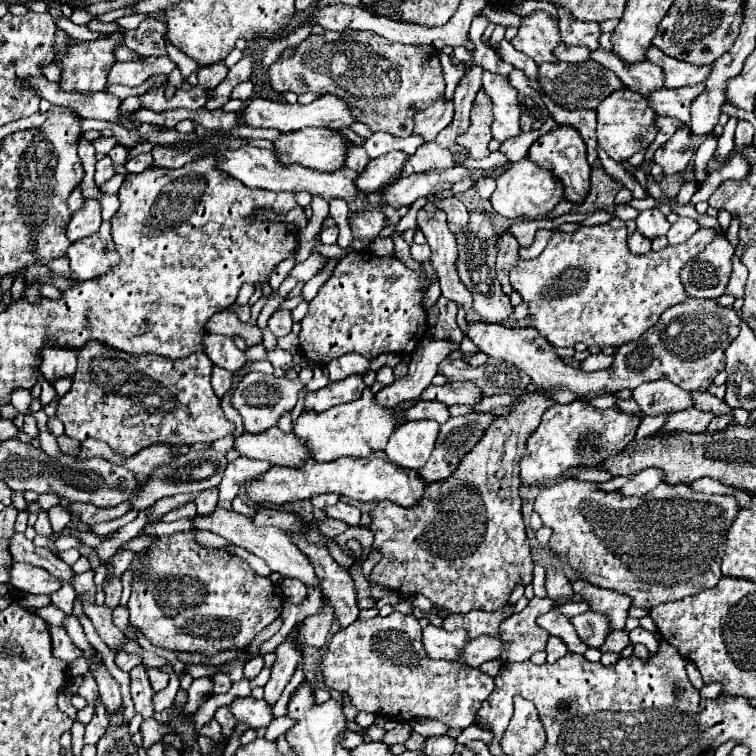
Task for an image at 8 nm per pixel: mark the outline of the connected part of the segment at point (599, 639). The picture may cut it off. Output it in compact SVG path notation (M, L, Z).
M585 612L585 614L579 614L579 616L573 616L571 618L579 638L587 644L587 646L593 646L593 648L599 648L607 634L609 634L609 626L607 626L607 620L605 616L601 616L599 612Z

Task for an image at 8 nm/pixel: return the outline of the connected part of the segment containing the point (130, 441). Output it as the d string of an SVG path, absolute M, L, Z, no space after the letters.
M99 340L87 342L79 350L79 364L73 376L71 390L59 400L57 418L65 424L65 434L73 440L97 438L107 442L119 456L131 458L139 450L151 444L195 444L195 442L215 442L223 436L235 432L235 424L223 416L219 398L211 388L211 368L213 362L205 352L195 352L191 356L171 360L157 354L147 354L147 360L135 358L129 352L105 346Z

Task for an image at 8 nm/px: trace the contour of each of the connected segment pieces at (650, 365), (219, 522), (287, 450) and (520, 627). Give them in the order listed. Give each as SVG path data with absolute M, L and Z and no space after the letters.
M687 298L685 302L665 310L657 324L649 328L637 342L623 344L615 352L615 360L601 372L583 372L563 362L553 344L535 328L507 328L501 324L467 322L467 336L481 352L525 370L543 390L569 390L579 400L603 394L617 394L623 388L635 390L643 382L667 378L691 392L705 392L713 378L725 368L725 346L737 336L737 312L727 310L713 300Z
M217 508L211 516L195 516L195 528L211 530L211 532L223 536L225 540L229 540L229 542L253 552L259 558L263 558L273 572L279 572L279 574L289 576L289 578L297 578L305 586L317 586L321 590L321 580L317 578L311 560L305 554L301 554L297 544L293 544L289 540L289 534L283 534L283 530L277 530L273 526L259 528L247 516L243 516L243 514L235 512L235 510L221 510L221 508Z
M269 428L261 434L249 434L245 432L241 438L235 438L235 450L251 460L267 460L271 464L281 464L281 466L301 466L309 454L305 454L305 446L297 442L295 434L283 434L279 428Z
M531 598L527 608L509 616L501 624L501 640L507 644L505 654L501 654L503 662L525 662L535 652L545 650L549 634L537 626L537 616L547 614L553 608L549 598Z

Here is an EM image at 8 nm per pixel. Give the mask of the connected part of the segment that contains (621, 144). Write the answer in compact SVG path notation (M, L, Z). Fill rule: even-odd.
M627 86L613 90L613 94L609 94L597 108L597 140L599 146L615 160L615 162L624 162L633 156L635 152L649 148L649 144L653 142L657 128L655 128L655 112L649 106L649 100L633 90L629 90Z

